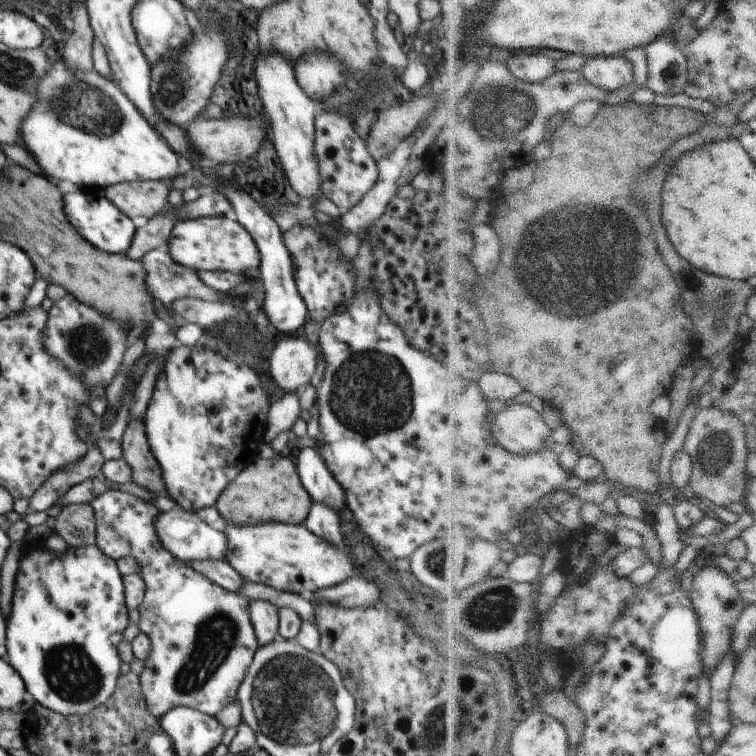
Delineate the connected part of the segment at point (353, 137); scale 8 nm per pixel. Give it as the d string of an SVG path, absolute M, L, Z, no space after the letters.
M319 111L315 116L314 156L318 160L322 182L320 190L322 196L332 200L342 213L356 206L379 177L377 163L372 160L365 141L358 137L350 122L346 116L338 116L334 112Z

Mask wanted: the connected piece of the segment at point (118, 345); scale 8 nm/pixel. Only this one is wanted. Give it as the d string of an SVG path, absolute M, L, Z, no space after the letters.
M67 294L53 302L46 312L46 322L42 340L50 356L60 360L72 374L84 380L90 390L89 407L96 413L104 411L106 388L112 383L122 364L124 353L128 349L128 334L118 320L112 320L88 306L78 304L78 298Z

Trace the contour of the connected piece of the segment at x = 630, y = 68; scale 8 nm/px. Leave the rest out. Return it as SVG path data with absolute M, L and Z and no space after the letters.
M624 55L589 57L583 71L590 82L610 92L622 86L635 85L634 60Z

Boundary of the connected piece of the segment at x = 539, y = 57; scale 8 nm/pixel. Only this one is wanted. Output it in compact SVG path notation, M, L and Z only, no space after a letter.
M539 51L516 53L508 62L510 70L518 80L529 83L539 83L556 73L558 62L550 56L544 56Z

